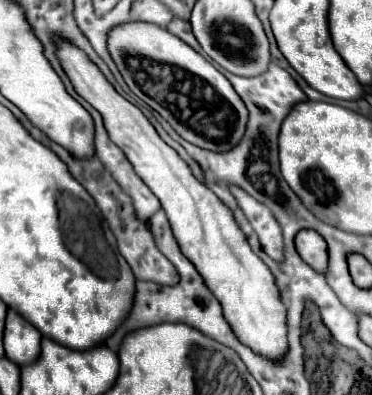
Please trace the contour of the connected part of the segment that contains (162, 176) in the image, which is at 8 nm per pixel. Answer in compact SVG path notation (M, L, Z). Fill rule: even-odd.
M57 40L57 56L77 94L83 96L103 116L109 138L123 150L137 176L159 198L181 252L193 262L215 298L219 298L223 316L237 340L249 346L255 354L273 362L281 362L289 350L287 308L281 302L281 292L275 284L273 272L251 250L245 234L233 218L233 212L191 174L181 156L159 138L145 114L115 92L115 88L105 80L101 70L87 58L83 50L71 46L69 42Z

